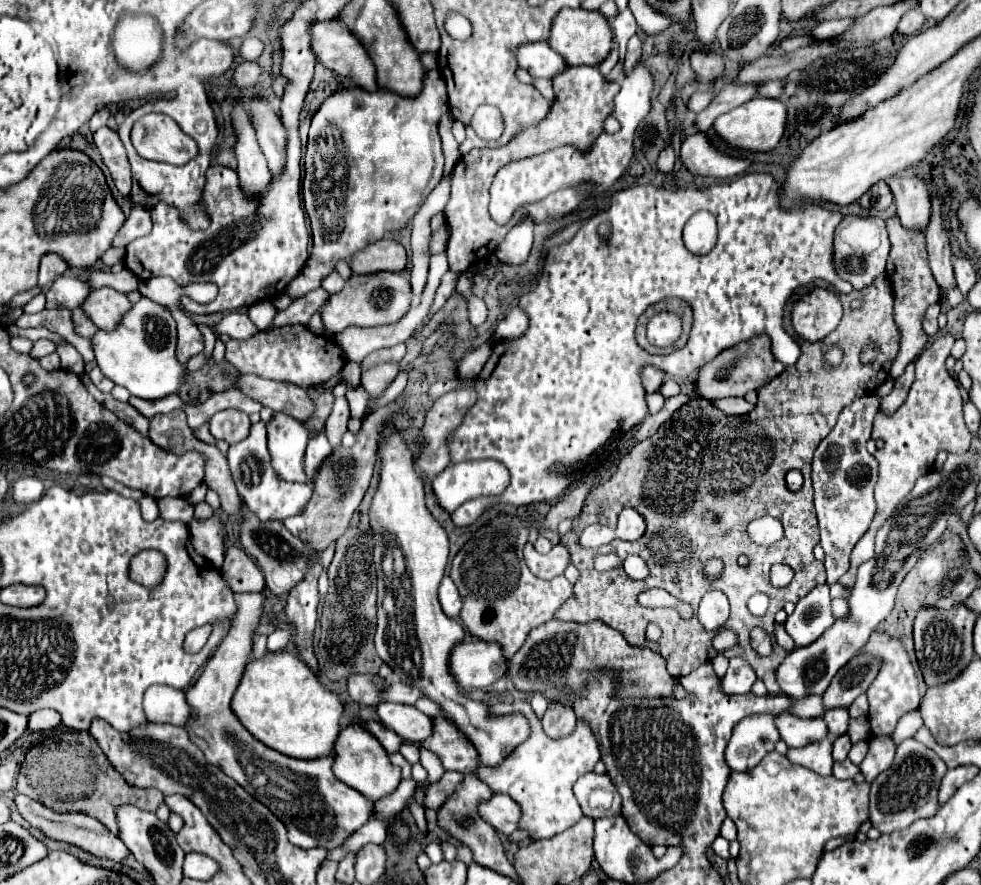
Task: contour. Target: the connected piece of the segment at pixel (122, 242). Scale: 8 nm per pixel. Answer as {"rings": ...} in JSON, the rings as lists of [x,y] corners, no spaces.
{"rings":[[[134,204],[130,216],[126,218],[122,230],[116,234],[116,238],[112,240],[112,246],[116,248],[126,248],[132,240],[150,234],[152,230],[152,220],[150,220],[150,212],[144,206]]]}

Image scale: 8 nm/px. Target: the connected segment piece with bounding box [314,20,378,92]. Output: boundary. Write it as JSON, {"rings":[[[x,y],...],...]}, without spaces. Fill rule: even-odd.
{"rings":[[[338,20],[338,22],[322,22],[322,26],[314,26],[314,52],[318,54],[318,62],[322,62],[326,68],[334,70],[338,76],[352,80],[354,86],[360,86],[362,90],[374,92],[378,88],[376,84],[376,68],[372,58],[368,56],[362,42]]]}

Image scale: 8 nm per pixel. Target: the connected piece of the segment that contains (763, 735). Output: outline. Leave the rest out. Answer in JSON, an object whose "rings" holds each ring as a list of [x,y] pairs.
{"rings":[[[754,714],[734,726],[726,748],[726,762],[732,770],[750,770],[774,750],[780,740],[774,720],[776,714]]]}

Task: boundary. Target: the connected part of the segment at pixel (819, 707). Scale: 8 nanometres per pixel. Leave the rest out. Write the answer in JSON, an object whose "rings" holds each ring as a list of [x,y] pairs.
{"rings":[[[806,696],[800,700],[792,700],[788,714],[800,716],[800,718],[822,718],[824,716],[824,704],[822,696]]]}

